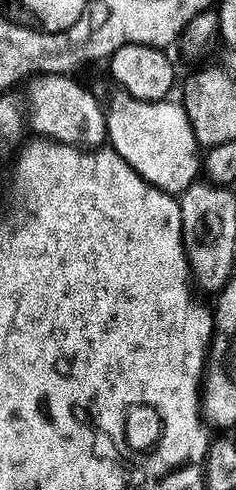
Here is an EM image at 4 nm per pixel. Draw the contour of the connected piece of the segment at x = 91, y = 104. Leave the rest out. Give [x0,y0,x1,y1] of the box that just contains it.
[27,73,107,151]

